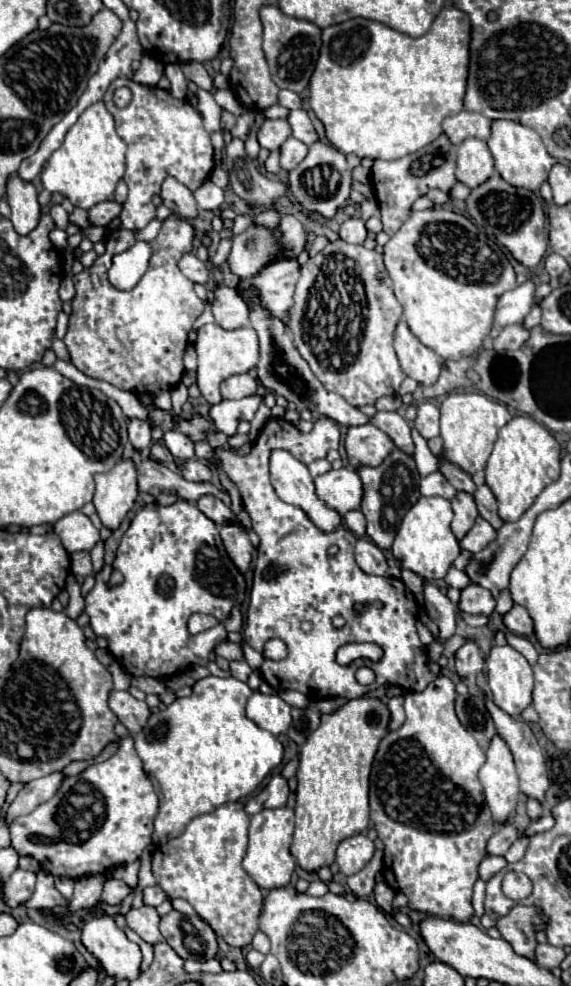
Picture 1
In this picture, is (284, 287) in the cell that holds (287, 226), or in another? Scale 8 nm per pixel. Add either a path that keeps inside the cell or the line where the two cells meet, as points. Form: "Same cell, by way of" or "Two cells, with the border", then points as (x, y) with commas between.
Two cells, with the border (241, 280), (257, 277), (266, 265), (274, 263), (280, 257), (296, 260)

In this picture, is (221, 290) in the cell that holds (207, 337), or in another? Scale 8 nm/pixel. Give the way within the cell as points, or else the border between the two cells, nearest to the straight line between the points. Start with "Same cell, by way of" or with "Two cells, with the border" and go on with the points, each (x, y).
Two cells, with the border (215, 322), (218, 325), (220, 325), (220, 327), (223, 327), (227, 330), (239, 329), (245, 326), (249, 326)

